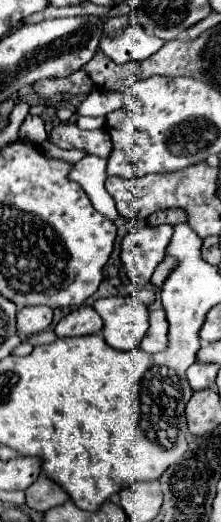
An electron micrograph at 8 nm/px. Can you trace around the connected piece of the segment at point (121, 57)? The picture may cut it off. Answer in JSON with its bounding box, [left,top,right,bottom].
[100,16,164,64]

